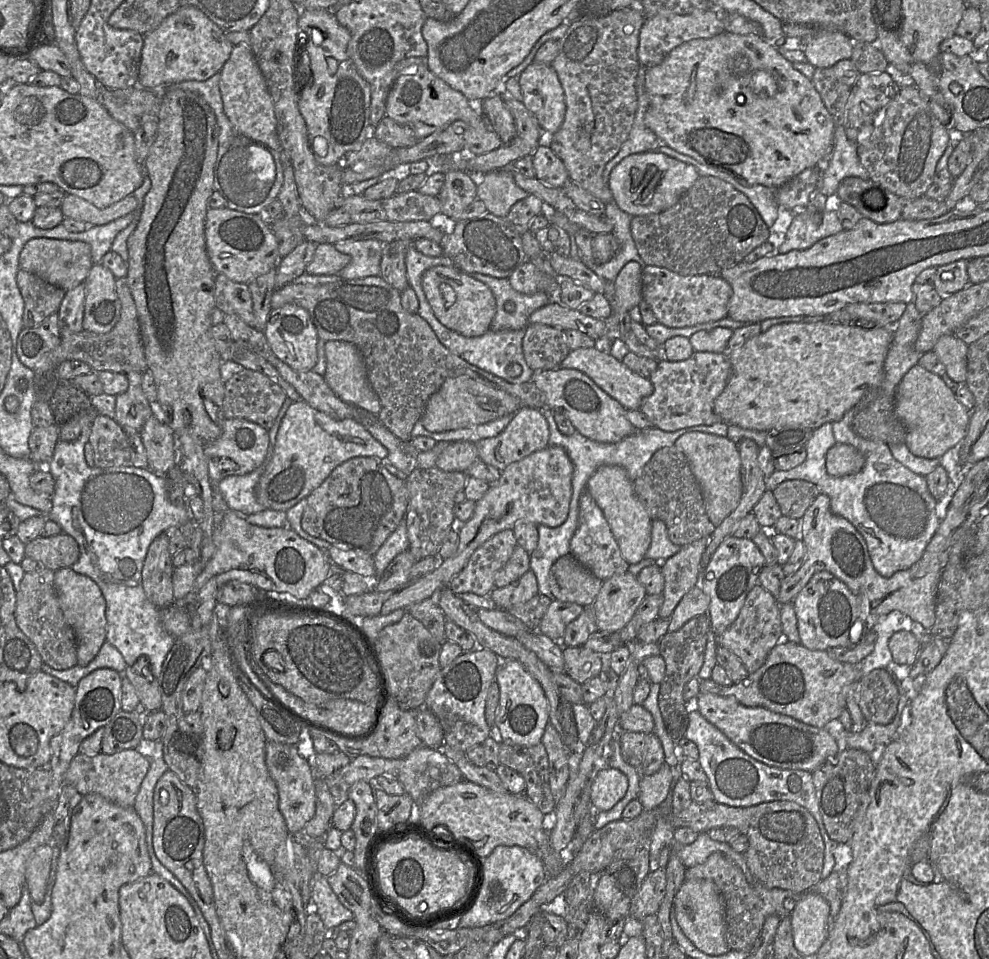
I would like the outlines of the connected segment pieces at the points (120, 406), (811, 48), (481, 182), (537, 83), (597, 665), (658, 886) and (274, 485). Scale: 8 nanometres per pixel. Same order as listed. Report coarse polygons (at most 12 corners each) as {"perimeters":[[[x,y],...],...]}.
{"perimeters":[[[129,372],[116,396],[114,420],[139,434],[156,411],[143,393],[143,374]],[[817,31],[802,51],[814,68],[850,59],[854,42]],[[510,168],[477,180],[477,199],[504,219],[528,193]],[[551,65],[518,77],[522,103],[549,137],[566,103]],[[563,649],[565,673],[579,684],[598,677],[602,654]],[[665,869],[650,871],[631,900],[630,915],[656,914],[665,896]],[[293,402],[255,488],[286,512],[387,448],[354,419]]]}

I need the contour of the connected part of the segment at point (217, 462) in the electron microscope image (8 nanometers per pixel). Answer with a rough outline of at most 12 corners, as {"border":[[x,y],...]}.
{"border":[[225,419],[205,444],[214,528],[230,510],[220,481],[264,463],[268,430]]}

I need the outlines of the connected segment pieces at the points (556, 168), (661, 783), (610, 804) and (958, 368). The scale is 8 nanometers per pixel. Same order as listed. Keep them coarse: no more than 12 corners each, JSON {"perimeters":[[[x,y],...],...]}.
{"perimeters":[[[548,139],[532,153],[535,178],[561,189],[570,181]],[[665,763],[642,776],[638,800],[644,810],[663,803],[676,781]],[[599,770],[591,785],[591,807],[612,809],[625,796],[627,776]],[[955,334],[933,351],[956,383],[967,379],[969,346]]]}

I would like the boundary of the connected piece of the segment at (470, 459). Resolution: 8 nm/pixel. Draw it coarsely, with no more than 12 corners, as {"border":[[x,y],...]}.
{"border":[[456,441],[435,467],[465,472],[481,460],[473,442]]}

